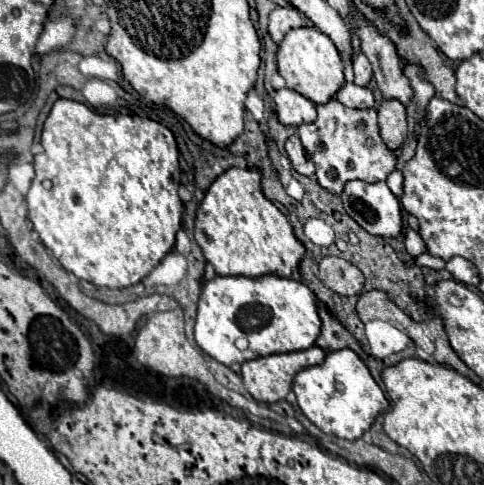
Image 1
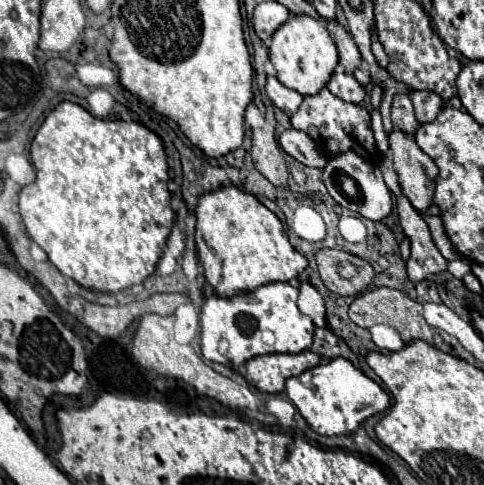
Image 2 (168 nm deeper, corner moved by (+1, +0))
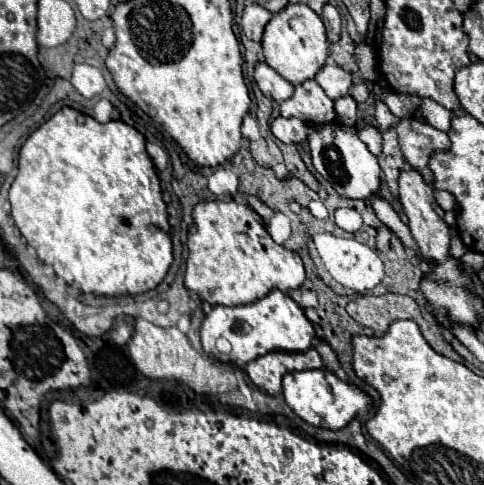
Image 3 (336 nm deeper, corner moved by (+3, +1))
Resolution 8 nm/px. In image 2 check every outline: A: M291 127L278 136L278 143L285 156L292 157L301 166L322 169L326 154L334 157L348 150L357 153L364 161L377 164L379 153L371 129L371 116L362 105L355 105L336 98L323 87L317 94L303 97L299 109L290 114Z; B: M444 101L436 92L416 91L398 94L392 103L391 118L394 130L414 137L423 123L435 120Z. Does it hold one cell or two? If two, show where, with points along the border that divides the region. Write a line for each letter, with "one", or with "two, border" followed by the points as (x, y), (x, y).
A: two, border (291, 127), (306, 133), (325, 154)
B: two, border (409, 93), (414, 117), (421, 124)

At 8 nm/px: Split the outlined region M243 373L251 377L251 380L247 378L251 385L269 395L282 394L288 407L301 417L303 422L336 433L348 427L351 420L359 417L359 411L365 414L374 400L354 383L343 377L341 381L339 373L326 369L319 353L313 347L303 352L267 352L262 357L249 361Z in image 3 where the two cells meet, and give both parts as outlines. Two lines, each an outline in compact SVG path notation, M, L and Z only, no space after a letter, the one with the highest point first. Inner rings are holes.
M312 347L303 352L287 352L287 351L272 351L267 352L262 357L257 357L257 359L252 359L246 364L243 373L249 375L248 381L251 385L266 391L269 395L282 394L282 377L286 373L296 372L296 371L308 371L311 369L319 369L324 367L324 363L319 356L319 353L315 351Z
M321 367L308 371L296 371L286 373L282 377L282 395L287 403L303 422L314 425L316 428L331 430L338 433L354 418L359 417L359 411L365 414L371 407L373 400L366 391L350 383L342 377L339 379L339 373L333 370Z

